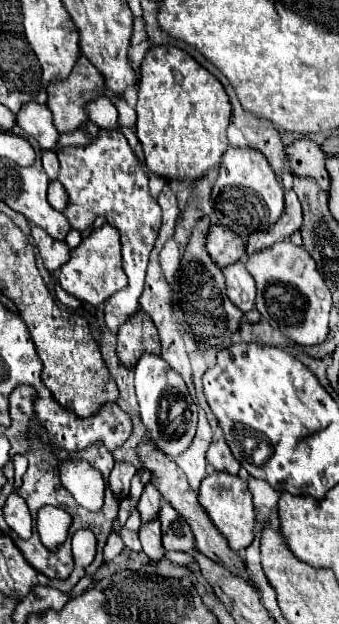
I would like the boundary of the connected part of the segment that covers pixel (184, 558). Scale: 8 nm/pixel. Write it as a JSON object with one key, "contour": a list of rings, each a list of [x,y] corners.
{"contour":[[[167,551],[165,552],[165,557],[170,561],[172,561],[173,563],[176,563],[179,565],[188,565],[194,562],[193,556],[186,552]]]}

